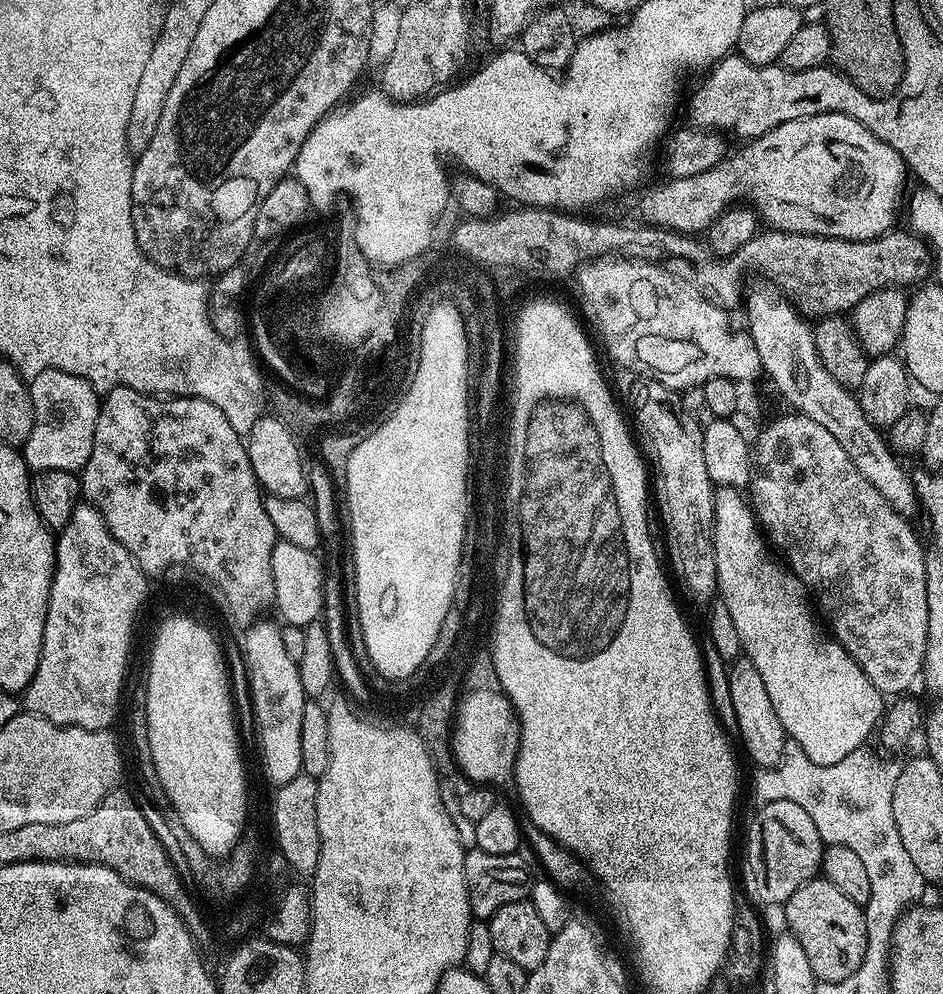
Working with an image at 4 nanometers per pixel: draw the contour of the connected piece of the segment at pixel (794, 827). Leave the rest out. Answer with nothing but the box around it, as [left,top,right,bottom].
[744,800,826,906]

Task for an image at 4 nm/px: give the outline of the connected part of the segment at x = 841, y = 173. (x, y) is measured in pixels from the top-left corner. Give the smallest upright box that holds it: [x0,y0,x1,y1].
[636,112,910,240]

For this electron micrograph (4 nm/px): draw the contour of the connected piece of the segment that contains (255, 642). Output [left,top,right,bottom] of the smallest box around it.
[244,618,306,786]

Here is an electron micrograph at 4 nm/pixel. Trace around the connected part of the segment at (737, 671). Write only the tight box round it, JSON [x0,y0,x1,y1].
[728,654,786,769]

